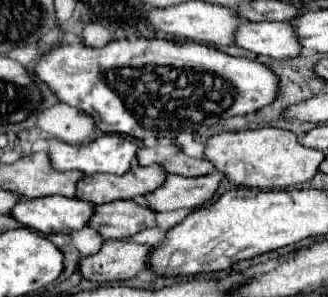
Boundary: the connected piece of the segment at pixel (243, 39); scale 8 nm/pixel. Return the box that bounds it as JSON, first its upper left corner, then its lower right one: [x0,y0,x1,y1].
[234,21,302,59]

